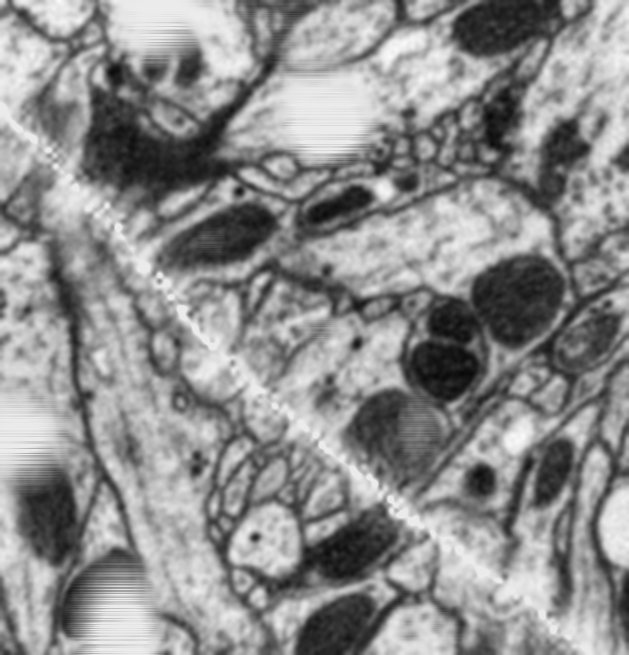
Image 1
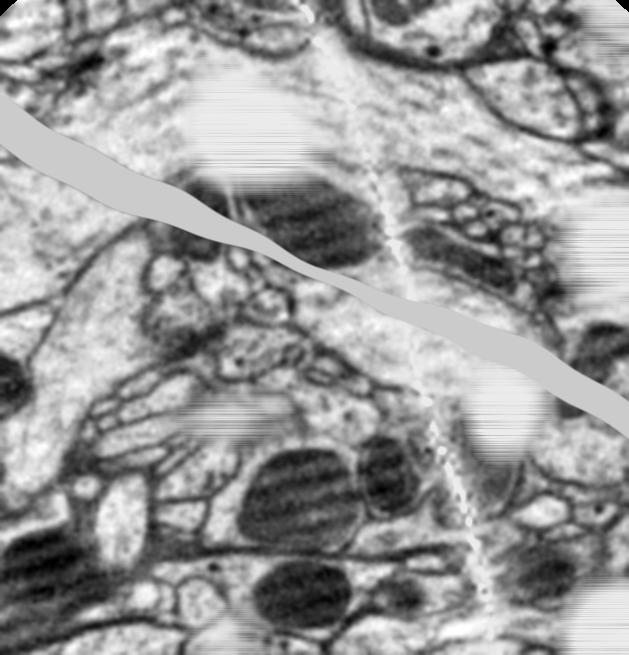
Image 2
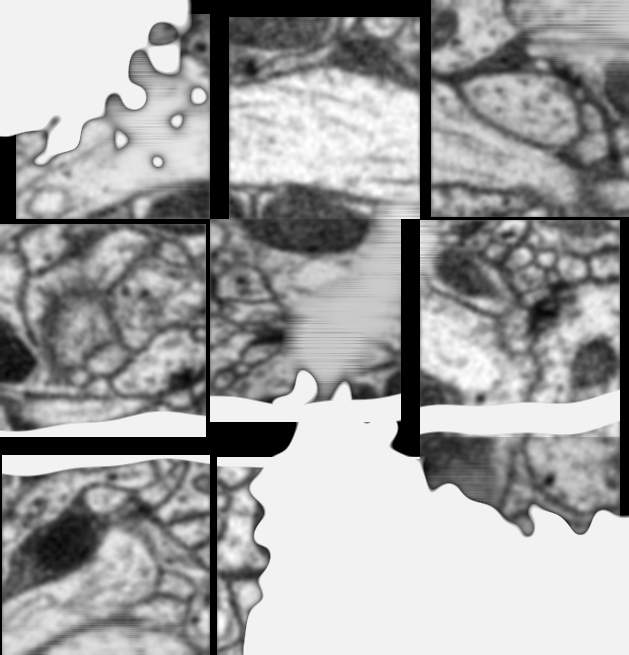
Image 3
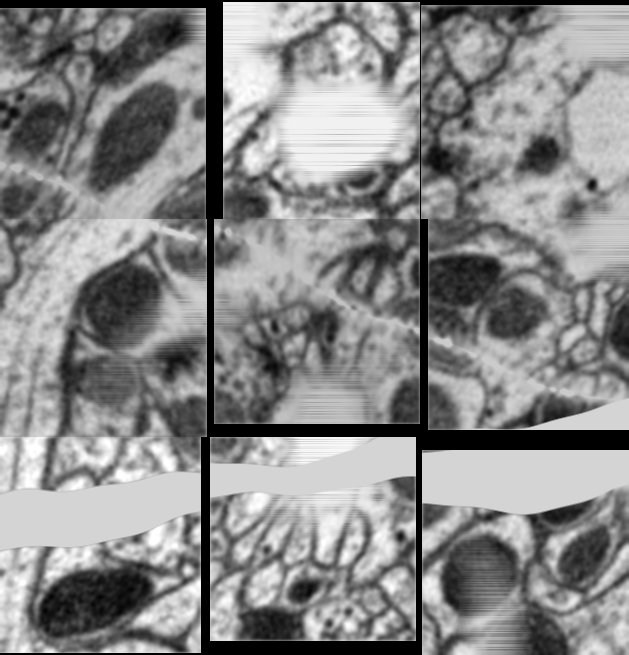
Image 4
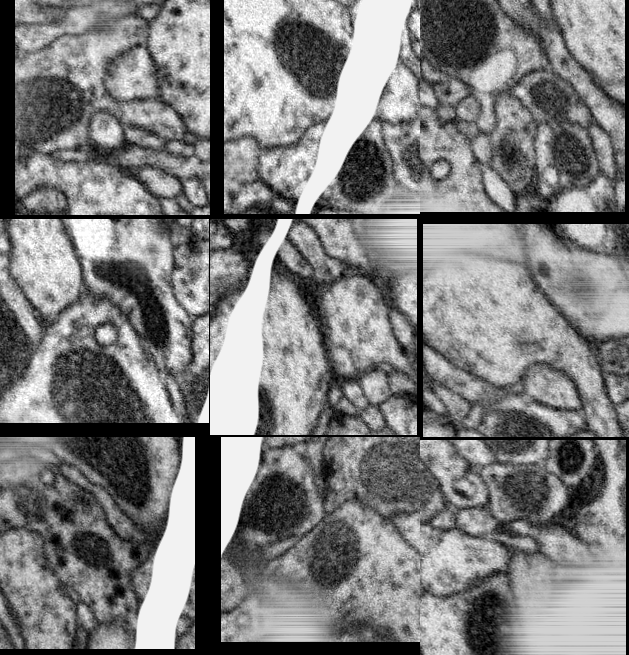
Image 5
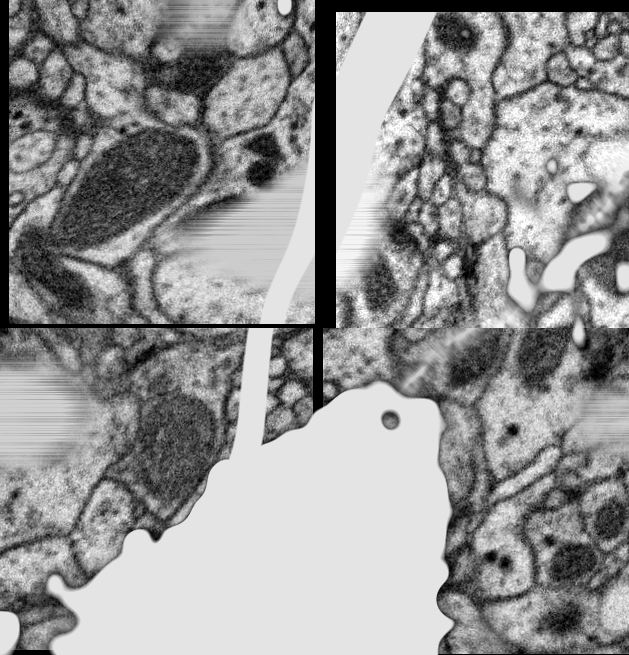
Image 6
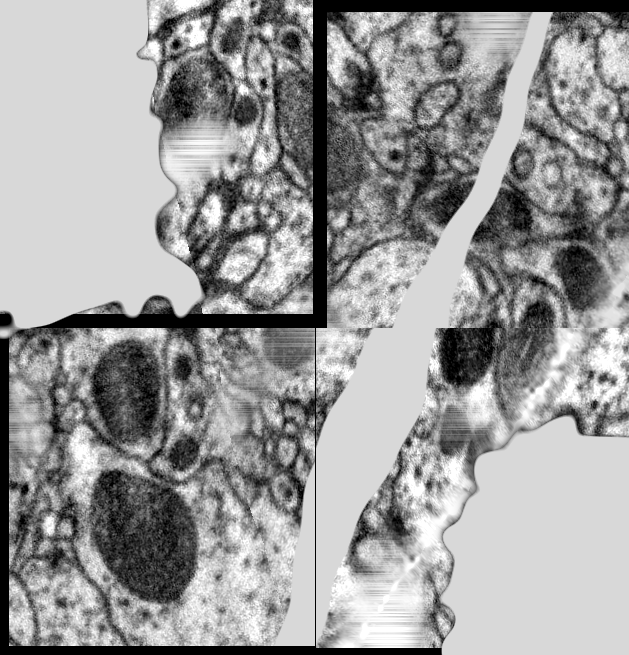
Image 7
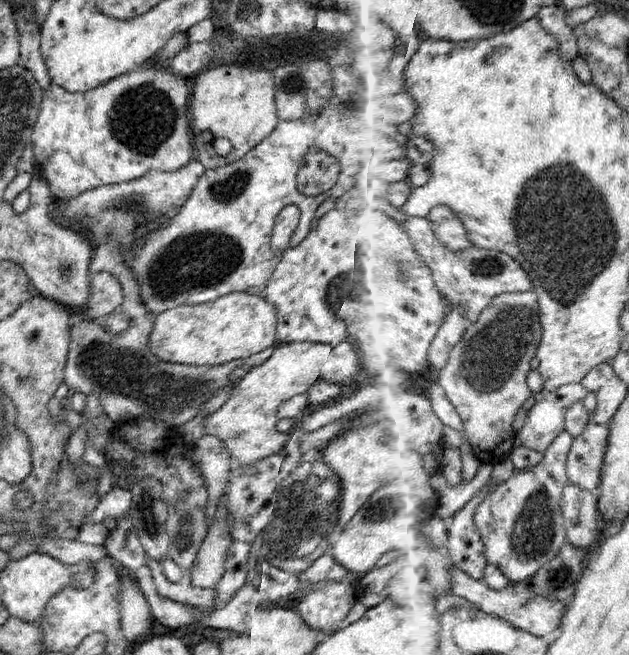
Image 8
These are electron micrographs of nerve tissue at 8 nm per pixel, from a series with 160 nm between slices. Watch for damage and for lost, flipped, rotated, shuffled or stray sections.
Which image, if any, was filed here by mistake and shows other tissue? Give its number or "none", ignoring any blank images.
none

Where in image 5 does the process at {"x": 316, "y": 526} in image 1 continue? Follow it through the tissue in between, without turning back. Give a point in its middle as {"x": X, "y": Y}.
{"x": 548, "y": 385}

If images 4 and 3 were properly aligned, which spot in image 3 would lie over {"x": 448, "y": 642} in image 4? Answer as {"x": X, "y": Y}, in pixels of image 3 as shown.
{"x": 232, "y": 654}

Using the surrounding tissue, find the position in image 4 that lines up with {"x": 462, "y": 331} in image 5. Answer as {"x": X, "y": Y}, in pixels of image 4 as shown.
{"x": 393, "y": 412}

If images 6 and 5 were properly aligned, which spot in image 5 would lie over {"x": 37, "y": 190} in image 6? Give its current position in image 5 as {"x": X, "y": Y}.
{"x": 84, "y": 503}

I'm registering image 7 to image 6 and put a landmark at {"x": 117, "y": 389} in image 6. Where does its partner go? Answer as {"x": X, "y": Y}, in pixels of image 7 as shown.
{"x": 418, "y": 174}

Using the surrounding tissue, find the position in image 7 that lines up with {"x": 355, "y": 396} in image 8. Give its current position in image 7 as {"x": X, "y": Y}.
{"x": 214, "y": 237}

